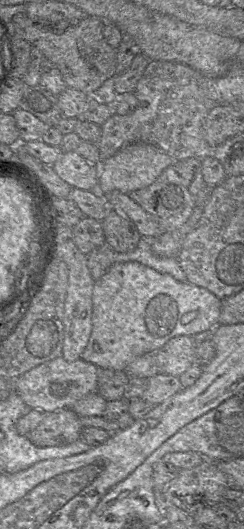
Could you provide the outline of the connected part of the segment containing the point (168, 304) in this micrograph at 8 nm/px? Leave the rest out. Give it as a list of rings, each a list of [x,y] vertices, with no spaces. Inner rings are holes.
[[[138,262],[115,263],[94,283],[92,297],[92,331],[81,359],[100,369],[124,371],[129,363],[146,353],[155,353],[176,336],[194,336],[212,331],[219,324],[222,300],[209,290],[180,282],[168,274]]]

